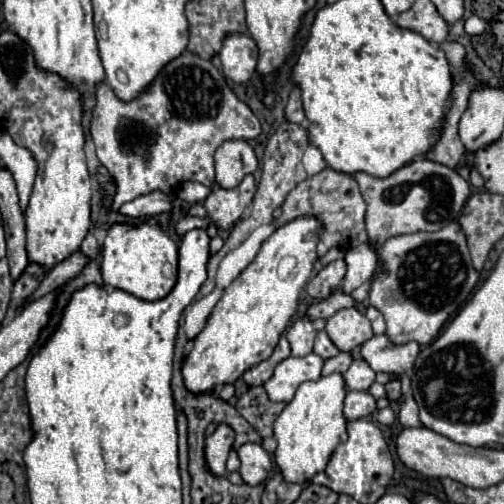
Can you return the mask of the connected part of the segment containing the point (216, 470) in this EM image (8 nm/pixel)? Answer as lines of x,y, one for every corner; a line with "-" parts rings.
218,425
218,429
204,441
204,459
208,471
216,477
226,475
226,459
234,443
234,431
228,425

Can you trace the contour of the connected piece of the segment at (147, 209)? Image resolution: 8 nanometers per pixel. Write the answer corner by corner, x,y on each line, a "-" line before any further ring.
154,191
150,195
142,195
130,203
124,203
118,213
124,215
124,217
130,217
130,219
144,219
144,217
154,217
154,215
160,215
164,211
170,211
172,209
172,201
166,193
160,193
160,191

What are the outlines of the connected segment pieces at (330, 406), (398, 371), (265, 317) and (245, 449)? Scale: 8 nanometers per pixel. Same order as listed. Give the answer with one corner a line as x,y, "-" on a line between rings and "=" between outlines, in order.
340,373
320,377
318,381
306,381
298,387
294,399
286,405
280,417
274,421
274,437
278,441
274,459
290,483
302,483
302,479
312,479
322,471
338,447
346,441
346,417
344,417
344,397
346,381
=
374,335
362,345
362,357
376,373
384,371
390,375
402,375
414,365
418,357
418,343
410,341
396,345
386,335
=
310,217
294,219
276,229
262,243
256,259
224,289
182,365
184,385
190,393
212,393
222,385
234,383
244,371
256,367
272,355
280,335
286,331
296,313
298,295
308,283
312,265
318,259
318,229
320,223
=
246,443
238,449
238,457
240,457
240,477
244,479
244,483
248,485
260,485
268,479
270,471
272,471
272,459
270,455
256,443

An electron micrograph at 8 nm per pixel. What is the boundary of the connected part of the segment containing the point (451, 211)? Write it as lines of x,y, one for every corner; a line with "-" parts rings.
416,159
386,179
374,179
366,173
354,173
354,179
366,201
366,231
370,245
376,251
390,237
418,231
440,231
450,221
458,219
470,195
468,183
454,169
430,163
428,159

